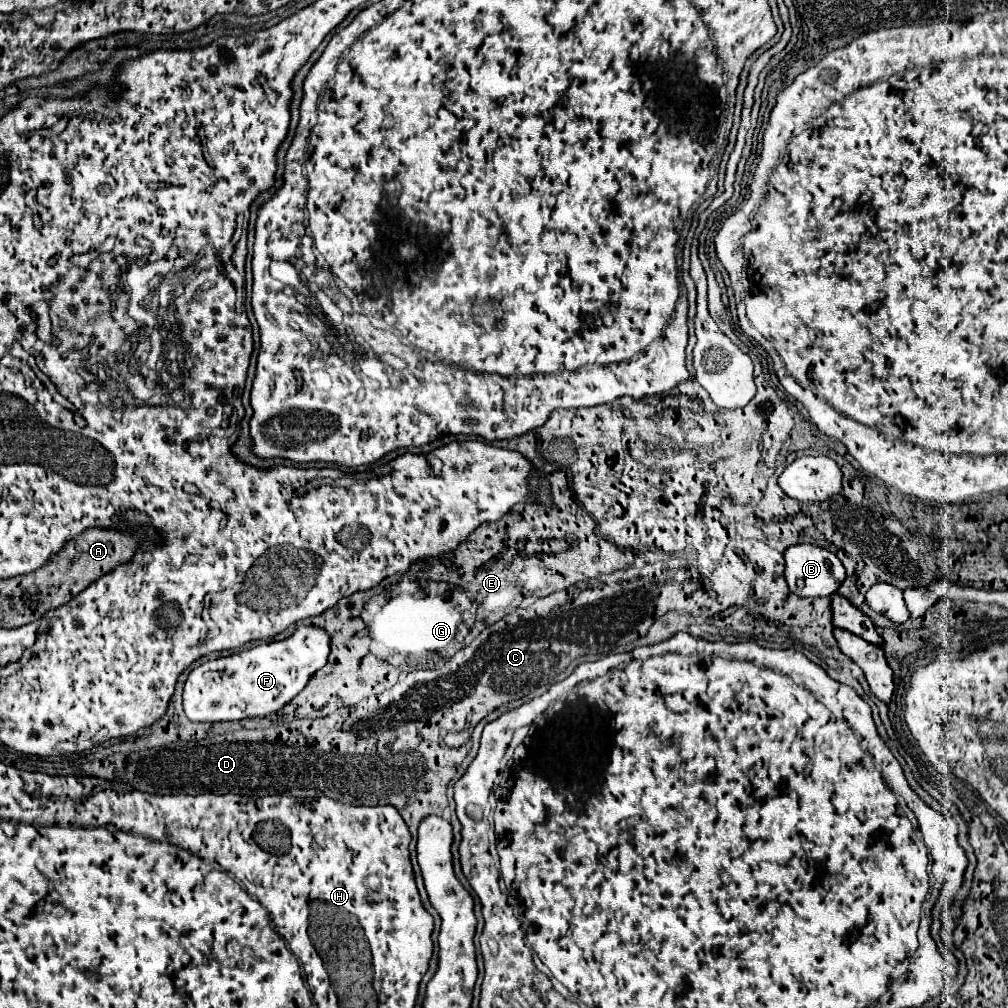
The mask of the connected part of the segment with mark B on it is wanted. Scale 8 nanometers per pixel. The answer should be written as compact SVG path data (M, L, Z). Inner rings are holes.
M796 544L792 548L788 548L788 552L784 554L786 558L786 582L790 586L790 590L796 596L802 598L830 598L832 594L838 592L840 584L846 580L846 570L842 566L842 562L828 550L812 546L812 544Z

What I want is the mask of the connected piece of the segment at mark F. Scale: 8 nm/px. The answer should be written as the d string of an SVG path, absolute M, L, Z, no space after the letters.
M298 626L292 636L270 642L270 644L258 644L250 650L242 650L238 654L216 658L210 662L204 662L202 666L194 668L188 674L188 680L184 684L184 712L192 722L222 722L222 720L242 720L250 716L268 716L276 710L280 710L286 702L290 702L298 692L304 690L310 676L320 670L328 662L330 654L330 634L320 626Z

